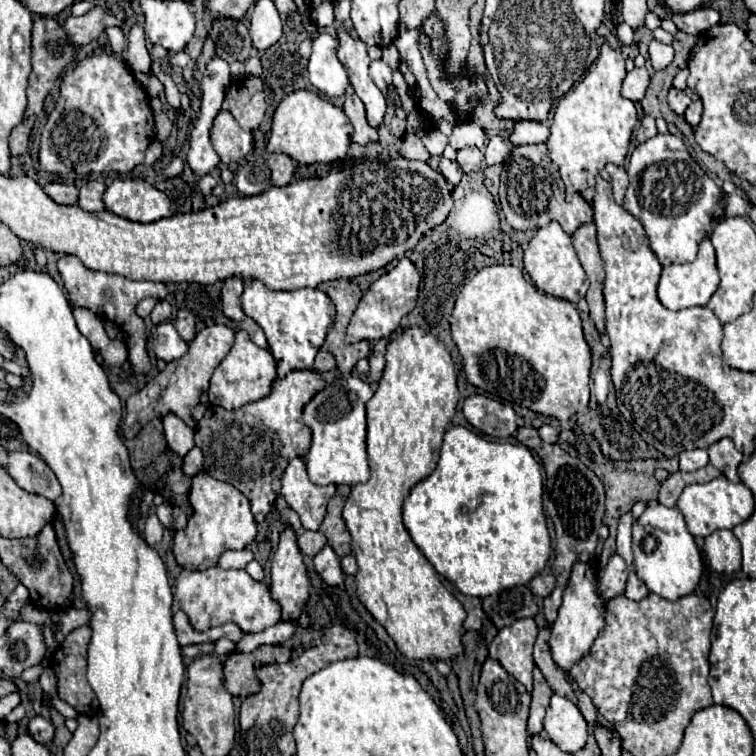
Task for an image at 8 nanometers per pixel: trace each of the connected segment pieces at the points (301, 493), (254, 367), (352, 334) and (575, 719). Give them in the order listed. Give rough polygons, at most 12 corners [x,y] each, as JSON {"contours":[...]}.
{"contours":[[[300,458],[282,476],[282,496],[306,530],[318,530],[336,486],[308,480]],[[236,330],[208,398],[236,410],[264,398],[276,360]],[[408,258],[360,298],[346,342],[388,338],[418,298]],[[552,694],[546,736],[568,754],[588,738],[578,706]]]}

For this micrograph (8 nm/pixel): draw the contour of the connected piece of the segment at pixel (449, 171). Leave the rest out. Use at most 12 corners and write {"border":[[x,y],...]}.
{"border":[[440,160],[438,172],[456,186],[462,178],[458,162]]}

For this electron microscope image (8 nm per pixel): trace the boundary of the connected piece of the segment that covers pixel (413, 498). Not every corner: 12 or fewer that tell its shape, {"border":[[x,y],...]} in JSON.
{"border":[[444,434],[404,526],[466,596],[552,552],[523,444]]}

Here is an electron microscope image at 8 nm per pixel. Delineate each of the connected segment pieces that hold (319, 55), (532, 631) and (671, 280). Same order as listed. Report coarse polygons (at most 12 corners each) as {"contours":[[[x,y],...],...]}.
{"contours":[[[330,34],[314,38],[310,84],[338,98],[350,86]],[[516,620],[490,644],[490,656],[532,690],[536,622]],[[706,238],[690,264],[662,270],[658,298],[670,310],[706,306],[718,288]]]}

